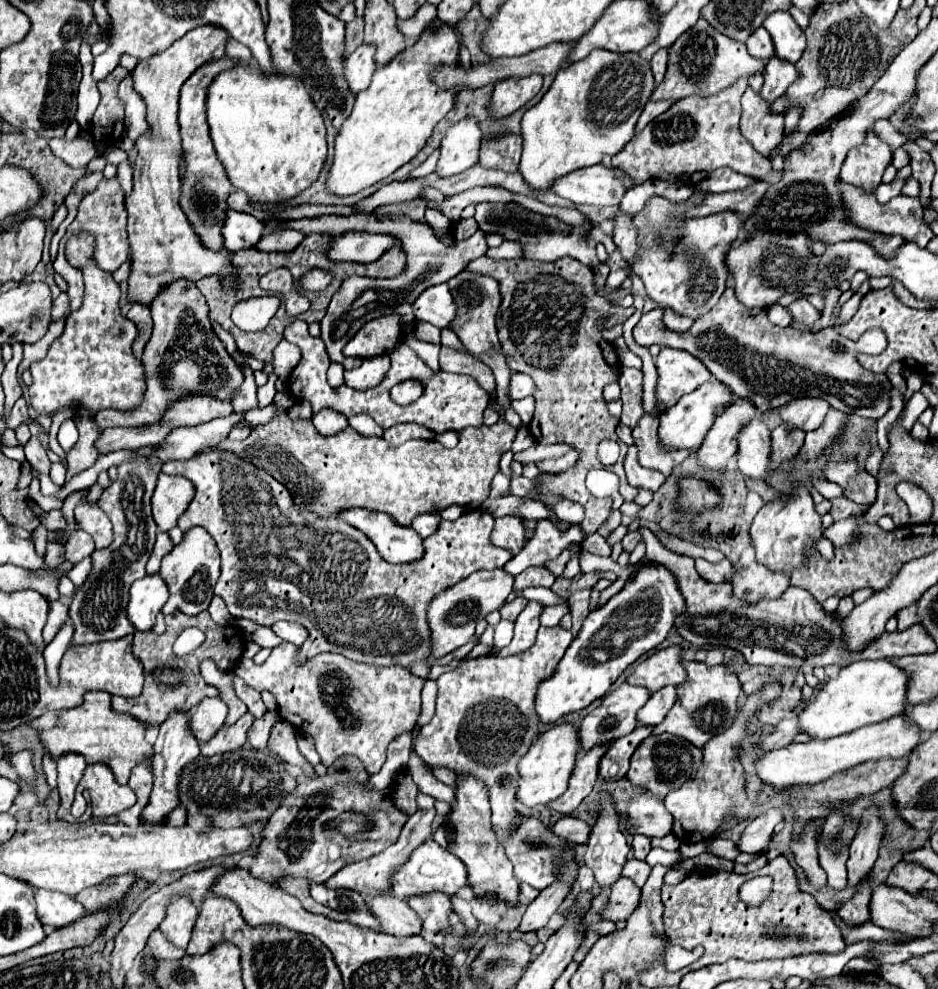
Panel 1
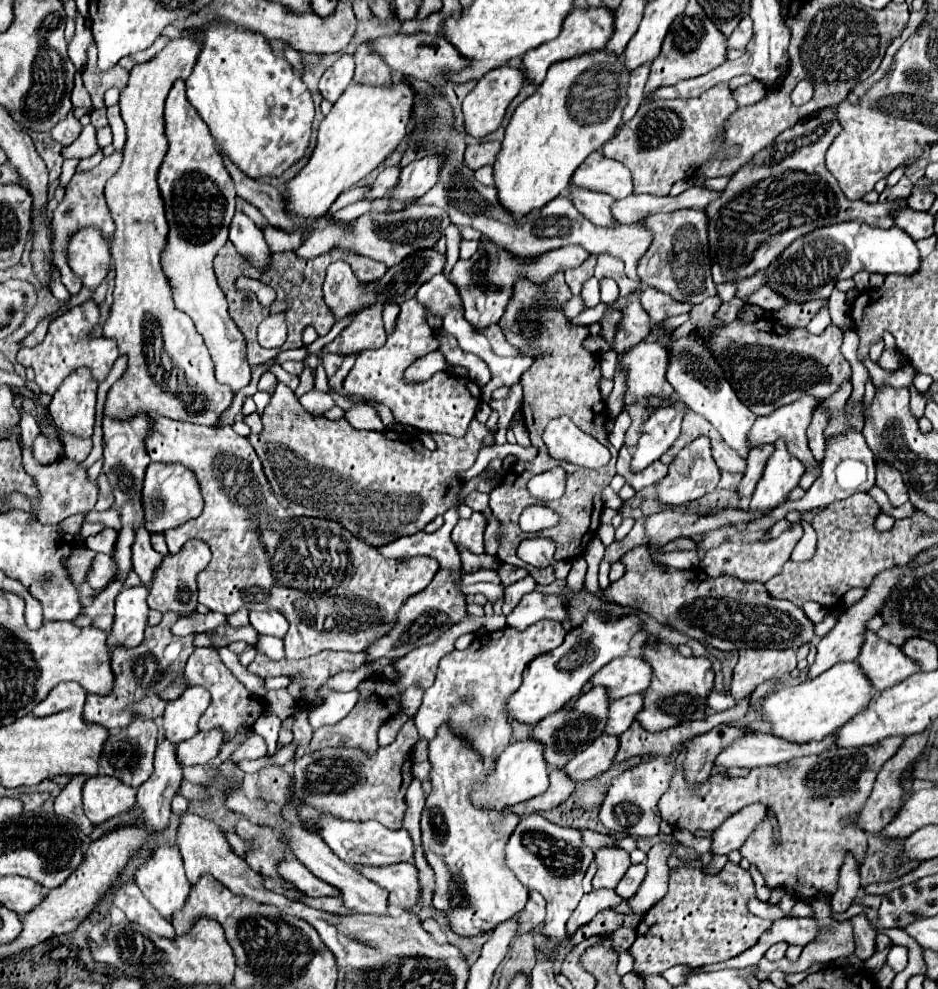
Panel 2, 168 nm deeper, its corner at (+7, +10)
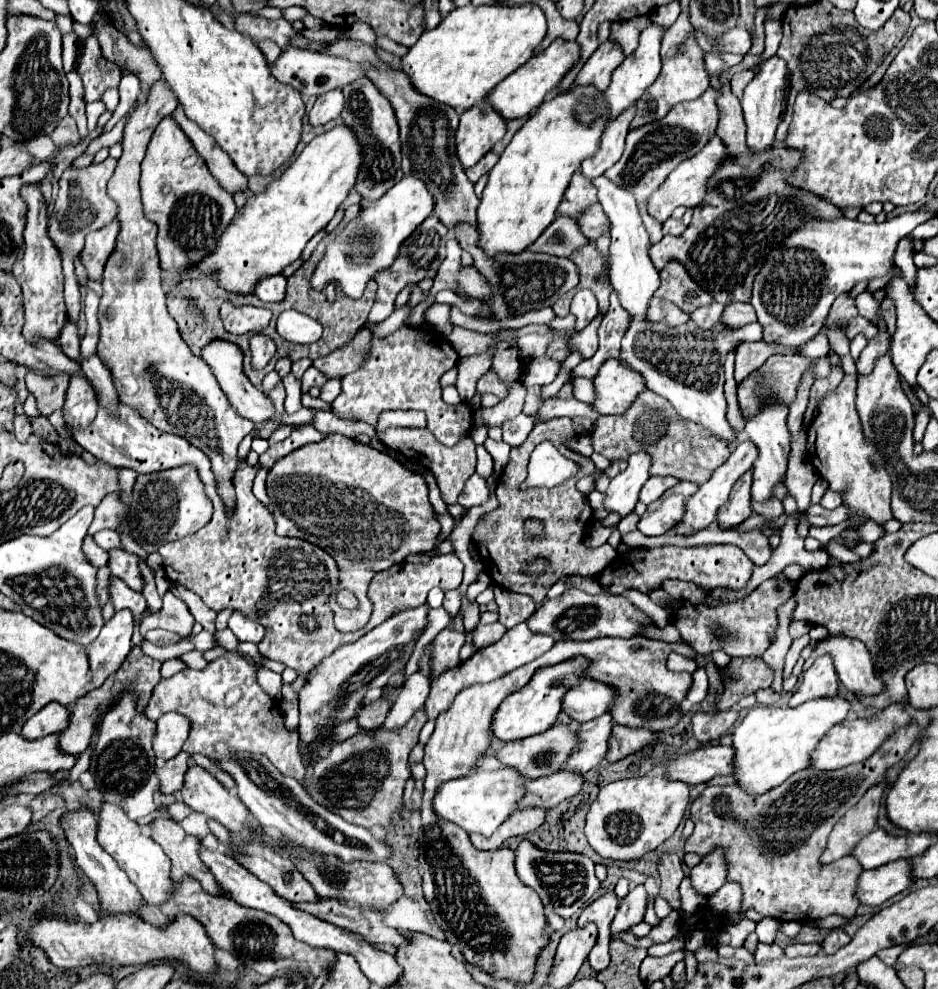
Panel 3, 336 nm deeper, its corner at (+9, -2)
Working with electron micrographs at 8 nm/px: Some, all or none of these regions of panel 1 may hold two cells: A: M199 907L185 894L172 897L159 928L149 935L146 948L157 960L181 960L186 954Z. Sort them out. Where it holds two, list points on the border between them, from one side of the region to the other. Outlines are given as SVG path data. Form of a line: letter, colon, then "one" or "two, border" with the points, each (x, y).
A: two, border (158, 928), (177, 947), (185, 949)

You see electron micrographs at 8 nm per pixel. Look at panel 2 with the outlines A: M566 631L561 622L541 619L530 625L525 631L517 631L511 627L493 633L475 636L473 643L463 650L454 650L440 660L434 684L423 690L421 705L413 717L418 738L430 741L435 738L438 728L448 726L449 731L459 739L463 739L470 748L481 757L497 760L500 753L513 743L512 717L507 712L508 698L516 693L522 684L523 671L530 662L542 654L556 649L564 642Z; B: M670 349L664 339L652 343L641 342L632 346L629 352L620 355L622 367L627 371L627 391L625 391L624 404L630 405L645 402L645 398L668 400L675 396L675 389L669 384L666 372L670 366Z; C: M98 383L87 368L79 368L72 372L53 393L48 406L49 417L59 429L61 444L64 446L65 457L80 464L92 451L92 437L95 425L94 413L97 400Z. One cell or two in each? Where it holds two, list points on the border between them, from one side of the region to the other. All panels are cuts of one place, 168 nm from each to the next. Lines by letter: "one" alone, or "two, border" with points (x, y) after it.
A: one
B: one
C: two, border (59, 430), (76, 437), (89, 438)

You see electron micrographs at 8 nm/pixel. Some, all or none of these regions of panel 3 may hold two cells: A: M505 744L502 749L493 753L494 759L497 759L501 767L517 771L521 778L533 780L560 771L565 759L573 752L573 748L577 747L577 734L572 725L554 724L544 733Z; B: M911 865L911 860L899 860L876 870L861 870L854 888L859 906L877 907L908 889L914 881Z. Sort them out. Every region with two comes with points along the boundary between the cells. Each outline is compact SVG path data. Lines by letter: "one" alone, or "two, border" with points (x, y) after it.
A: one
B: one

